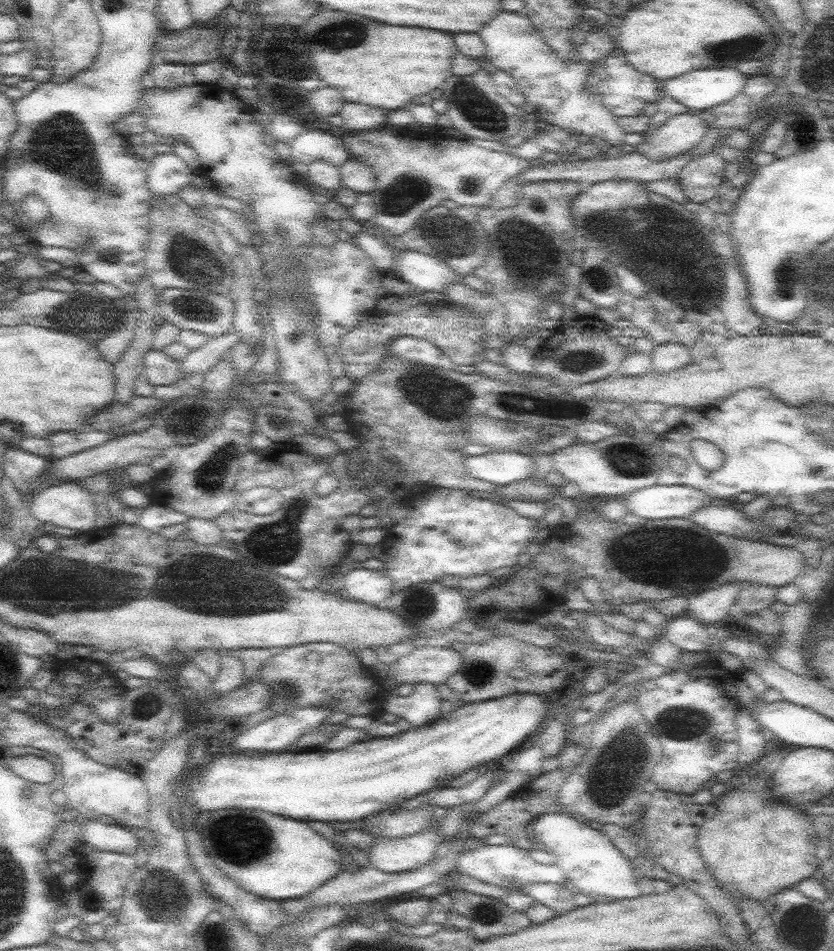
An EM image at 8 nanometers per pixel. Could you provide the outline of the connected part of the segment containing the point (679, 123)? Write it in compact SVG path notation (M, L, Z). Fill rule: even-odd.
M678 114L656 129L637 149L652 161L666 161L692 151L709 130L701 114Z

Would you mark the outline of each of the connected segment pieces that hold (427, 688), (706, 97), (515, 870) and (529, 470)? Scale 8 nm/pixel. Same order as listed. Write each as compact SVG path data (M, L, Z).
M420 682L415 685L414 692L409 697L388 694L383 709L384 713L405 718L412 730L418 730L442 716L440 713L442 700L436 685Z
M705 68L668 79L661 88L688 108L704 111L737 97L747 75L736 68Z
M514 843L506 845L482 845L474 850L464 850L458 858L455 871L468 874L482 882L506 888L506 890L519 890L530 884L551 883L564 885L564 874L558 866L544 866L532 860L528 850L518 848Z
M507 451L466 457L463 466L472 479L485 481L496 487L533 478L532 474L535 470L532 454Z

